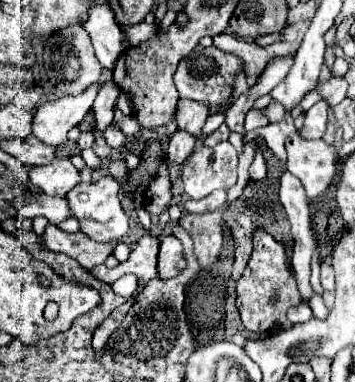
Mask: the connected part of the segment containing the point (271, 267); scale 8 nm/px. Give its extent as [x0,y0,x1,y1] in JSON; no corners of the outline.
[237,230,301,332]

